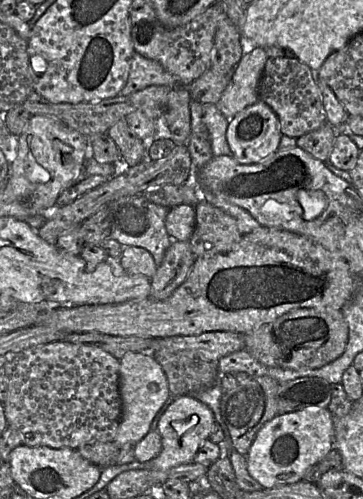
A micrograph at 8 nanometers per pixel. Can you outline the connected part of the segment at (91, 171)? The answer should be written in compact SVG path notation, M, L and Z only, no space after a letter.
M94 157L87 159L74 180L61 192L57 207L68 205L83 194L107 182L115 175L113 163L99 163Z

